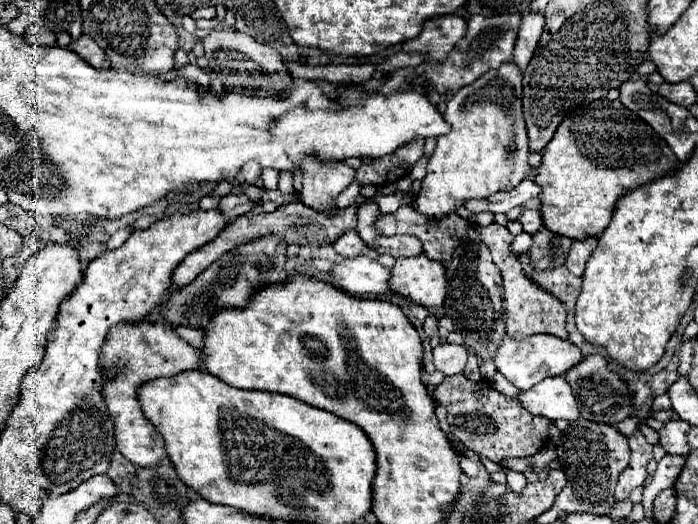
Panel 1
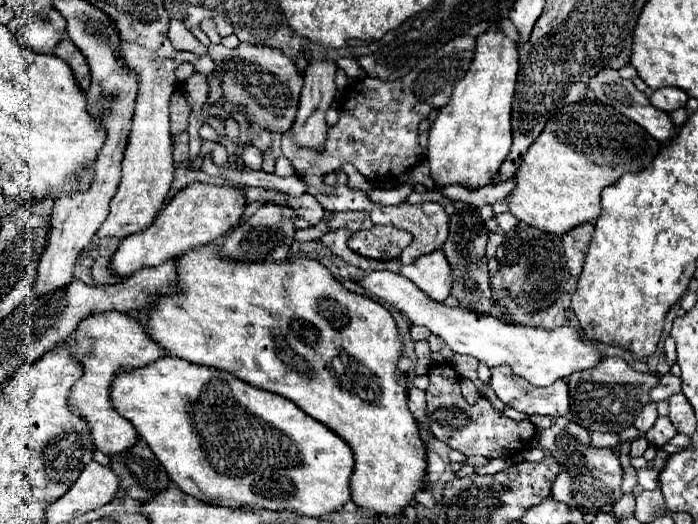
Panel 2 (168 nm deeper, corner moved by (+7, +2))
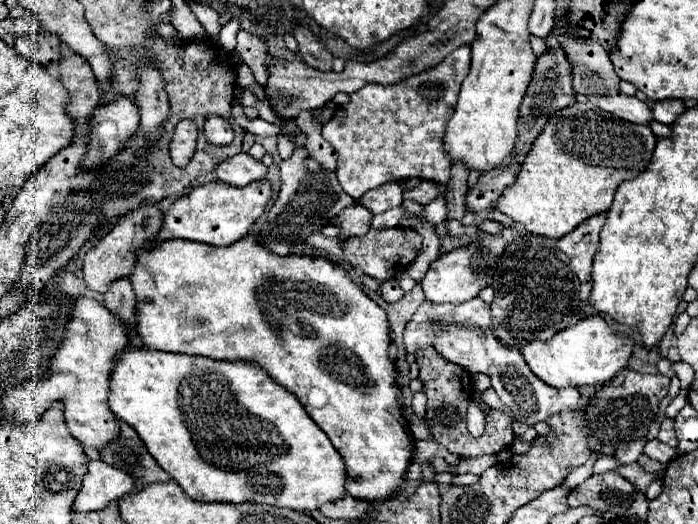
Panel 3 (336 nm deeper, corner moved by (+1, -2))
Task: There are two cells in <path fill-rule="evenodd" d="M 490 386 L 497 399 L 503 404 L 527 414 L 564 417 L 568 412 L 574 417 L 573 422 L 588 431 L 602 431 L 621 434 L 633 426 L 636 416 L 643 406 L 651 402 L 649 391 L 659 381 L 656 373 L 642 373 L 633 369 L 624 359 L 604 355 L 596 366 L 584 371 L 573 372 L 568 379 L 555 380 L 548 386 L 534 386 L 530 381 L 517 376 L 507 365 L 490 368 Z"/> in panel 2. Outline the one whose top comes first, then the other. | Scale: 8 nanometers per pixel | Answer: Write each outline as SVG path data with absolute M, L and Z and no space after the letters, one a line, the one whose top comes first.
M604 355L593 368L573 372L567 379L573 422L588 431L619 435L634 425L636 416L642 411L643 406L651 402L649 391L658 381L659 375L656 373L637 372L624 359Z
M507 365L496 366L490 368L491 380L490 386L494 389L497 399L501 400L503 404L515 408L518 412L527 414L528 417L532 414L542 414L546 416L553 416L554 419L564 417L570 412L570 398L567 379L555 380L555 383L548 386L534 386L530 381L517 376L511 371Z

